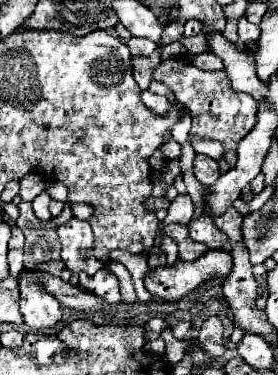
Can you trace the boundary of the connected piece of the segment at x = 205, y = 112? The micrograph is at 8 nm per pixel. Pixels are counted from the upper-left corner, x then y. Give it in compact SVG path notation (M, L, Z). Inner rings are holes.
M187 57L167 59L153 71L153 79L169 85L177 97L177 101L191 111L193 127L191 135L203 139L215 139L225 149L225 161L235 165L237 161L237 145L239 141L253 129L257 117L257 101L247 93L237 93L231 87L231 81L225 71L203 71L197 69Z

